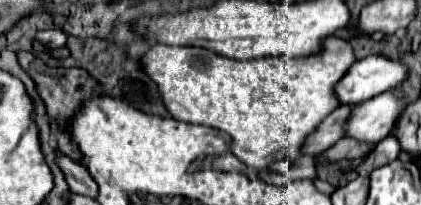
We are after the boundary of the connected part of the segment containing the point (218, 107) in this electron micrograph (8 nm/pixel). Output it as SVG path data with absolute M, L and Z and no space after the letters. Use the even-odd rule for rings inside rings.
M329 36L323 42L319 54L305 58L289 58L284 55L267 56L257 60L229 60L195 46L151 46L139 62L139 68L157 84L159 96L171 118L185 120L191 124L203 124L217 128L231 136L231 154L251 168L269 170L269 164L281 158L299 158L299 148L307 134L339 106L333 96L333 86L341 80L347 68L355 62L353 50L347 40Z

